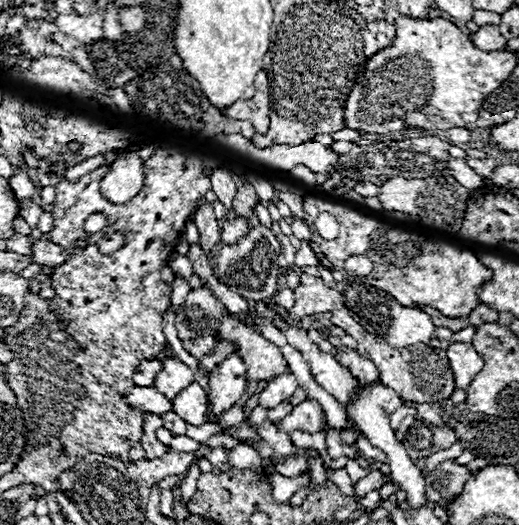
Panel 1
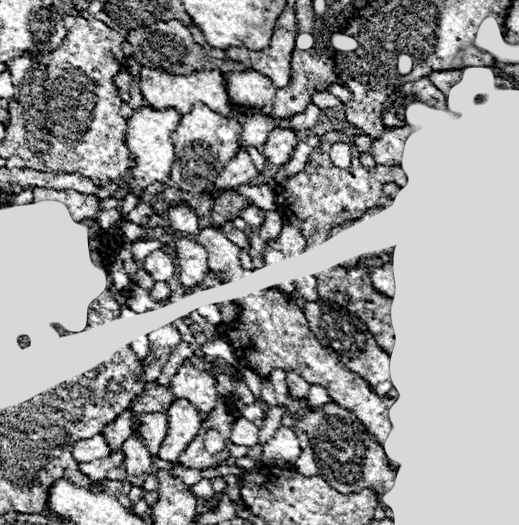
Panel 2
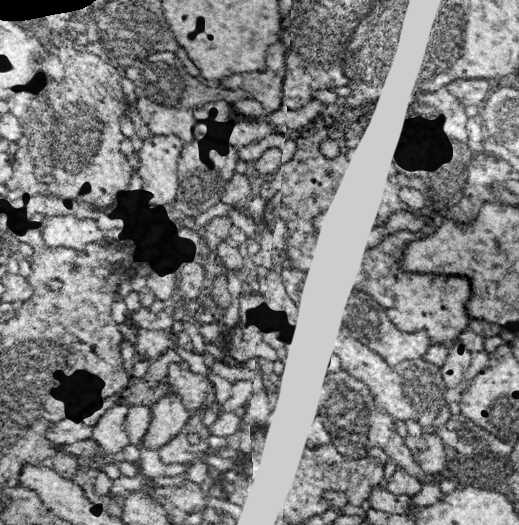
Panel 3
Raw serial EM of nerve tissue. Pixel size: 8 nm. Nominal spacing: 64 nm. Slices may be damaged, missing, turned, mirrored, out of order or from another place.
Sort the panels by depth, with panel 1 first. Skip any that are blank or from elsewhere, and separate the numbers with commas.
1, 3, 2

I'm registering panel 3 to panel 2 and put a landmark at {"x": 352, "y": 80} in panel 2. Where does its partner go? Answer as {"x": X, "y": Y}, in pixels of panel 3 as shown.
{"x": 348, "y": 79}

